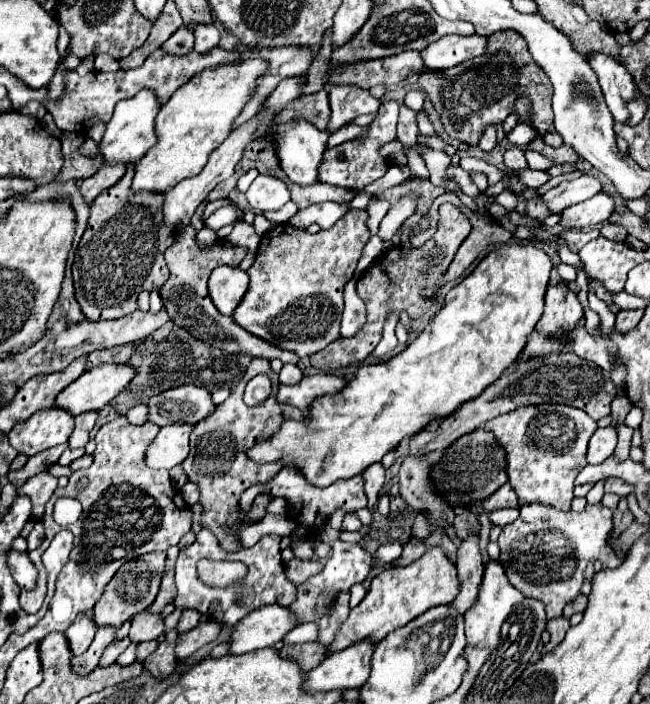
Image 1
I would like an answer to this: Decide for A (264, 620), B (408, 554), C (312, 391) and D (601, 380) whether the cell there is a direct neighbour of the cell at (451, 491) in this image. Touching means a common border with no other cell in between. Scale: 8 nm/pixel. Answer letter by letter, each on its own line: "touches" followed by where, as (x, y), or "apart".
A: apart
B: apart
C: apart
D: touches (461, 435)

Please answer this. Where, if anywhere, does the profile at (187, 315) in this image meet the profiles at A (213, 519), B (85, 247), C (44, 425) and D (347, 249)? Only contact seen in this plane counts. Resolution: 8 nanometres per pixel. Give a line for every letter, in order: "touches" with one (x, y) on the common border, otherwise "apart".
A: touches (262, 357)
B: touches (166, 262)
C: apart
D: touches (264, 339)

